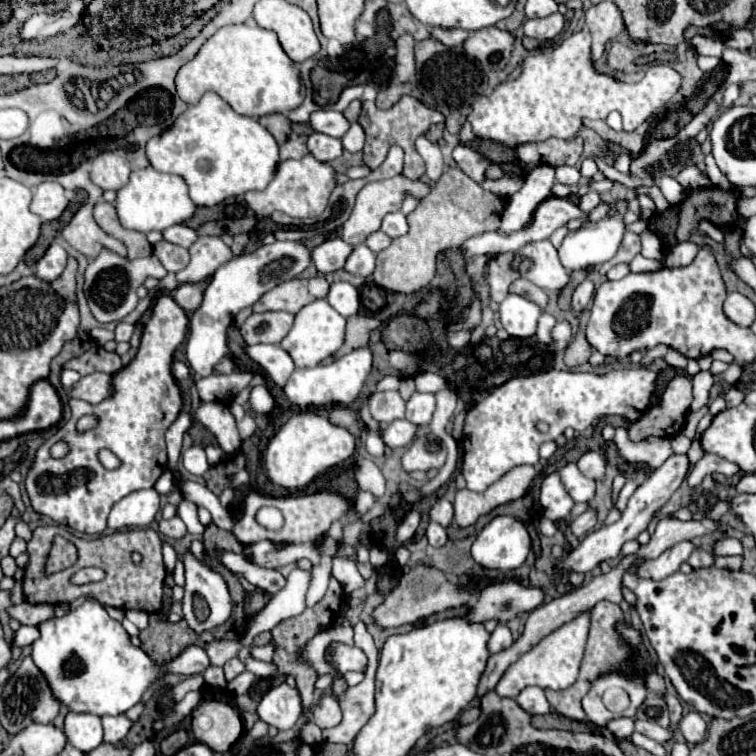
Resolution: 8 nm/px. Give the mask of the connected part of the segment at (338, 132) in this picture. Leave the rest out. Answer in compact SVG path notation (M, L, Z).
M319 109L319 111L311 113L309 123L315 131L331 135L331 137L343 137L351 127L351 123L345 119L345 115L339 111L333 111L333 109Z

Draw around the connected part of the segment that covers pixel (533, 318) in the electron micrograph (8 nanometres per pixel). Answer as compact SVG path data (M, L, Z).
M509 293L501 303L499 303L499 319L503 329L511 337L533 337L537 329L537 319L541 315L541 309L523 299L521 295Z

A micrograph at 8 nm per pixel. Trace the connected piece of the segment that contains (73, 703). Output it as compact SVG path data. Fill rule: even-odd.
M87 599L79 607L71 609L63 617L49 619L39 625L39 639L33 643L31 653L35 665L45 675L53 697L65 705L71 713L91 715L121 715L137 705L147 687L161 673L199 675L209 667L209 657L201 647L187 647L165 669L153 665L153 661L129 641L123 625L109 617L99 601Z

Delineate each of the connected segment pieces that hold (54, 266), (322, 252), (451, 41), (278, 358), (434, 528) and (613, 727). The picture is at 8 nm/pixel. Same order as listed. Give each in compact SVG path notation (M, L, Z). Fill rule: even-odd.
M51 243L47 253L37 263L37 277L43 281L55 281L67 265L67 251L59 243Z
M341 237L327 239L325 243L321 243L311 251L313 265L317 267L319 273L333 273L337 269L343 269L351 251L353 251L353 245L345 243Z
M431 27L431 35L435 39L439 39L443 45L447 47L457 47L461 45L467 37L469 37L469 31L465 29L445 29L445 27Z
M279 345L247 347L247 355L267 371L269 379L277 387L283 387L287 383L289 375L295 371L291 355L283 347L279 347Z
M433 521L429 523L425 537L429 539L429 545L433 545L433 547L441 547L447 543L447 531L439 523L433 523Z
M619 717L619 719L613 719L607 729L617 737L617 739L629 739L633 729L635 729L635 721L633 719L627 719L627 717Z

